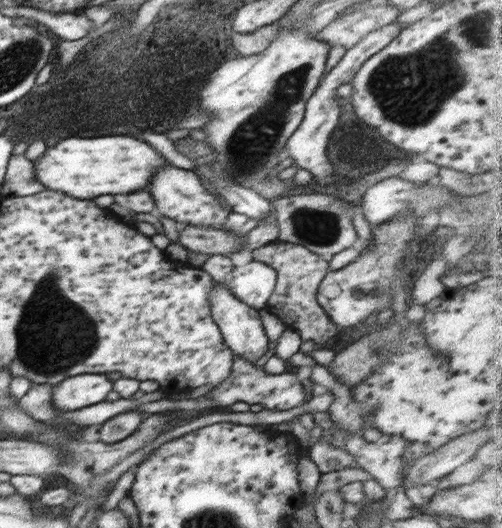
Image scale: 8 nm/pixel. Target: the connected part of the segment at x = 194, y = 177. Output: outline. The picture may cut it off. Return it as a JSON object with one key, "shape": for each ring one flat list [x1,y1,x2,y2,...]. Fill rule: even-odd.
{"shape":[[169,163,160,167,161,171,156,171,151,187,147,191,154,197,156,203,156,213,161,217,175,220,179,224,189,224,193,226,205,226,209,228,219,228,225,224,229,215,233,213,232,208,224,208,201,184,198,175,192,170,177,168]]}

